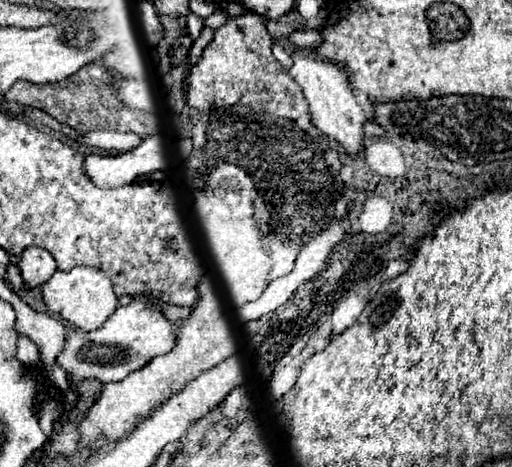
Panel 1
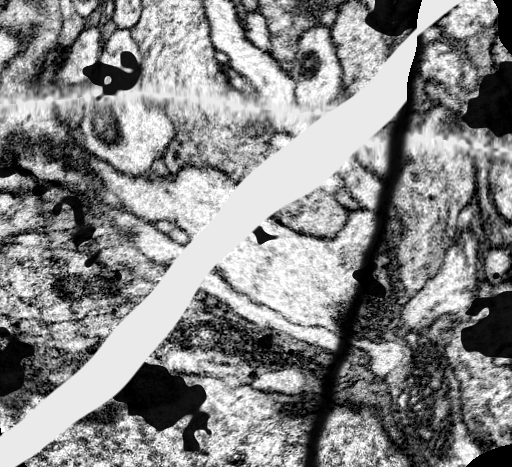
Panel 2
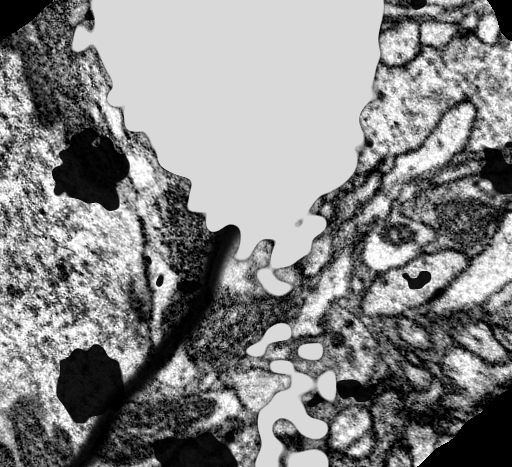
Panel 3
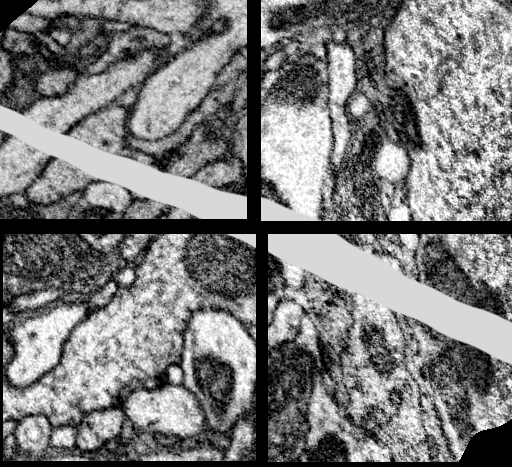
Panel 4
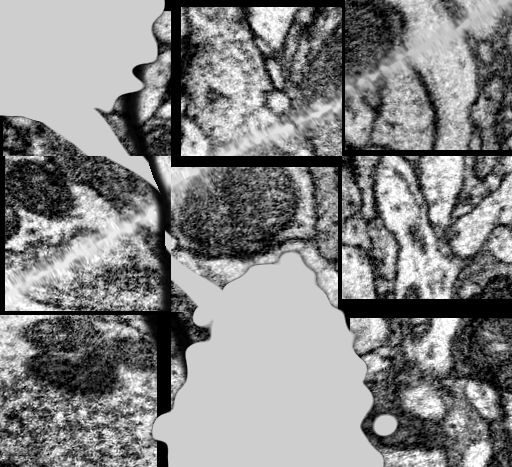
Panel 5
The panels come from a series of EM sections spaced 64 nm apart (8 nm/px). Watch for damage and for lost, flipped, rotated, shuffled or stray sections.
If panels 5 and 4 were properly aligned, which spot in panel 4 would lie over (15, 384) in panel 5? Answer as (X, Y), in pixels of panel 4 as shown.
(503, 378)

